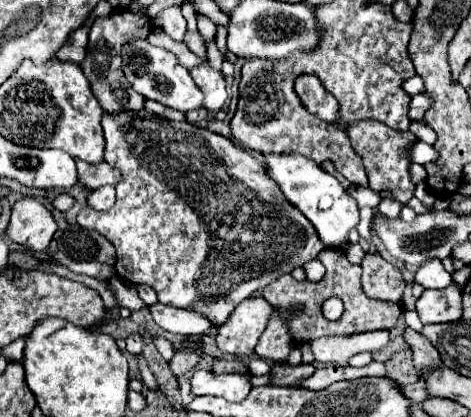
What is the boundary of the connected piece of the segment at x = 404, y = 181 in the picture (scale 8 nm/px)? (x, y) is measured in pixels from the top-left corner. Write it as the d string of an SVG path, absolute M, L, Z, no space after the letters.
M360 121L346 127L348 137L352 141L354 151L364 159L364 167L368 171L370 189L382 193L382 197L392 197L400 203L408 203L414 195L414 183L408 175L408 147L416 141L416 137L406 131L394 131L378 121Z

